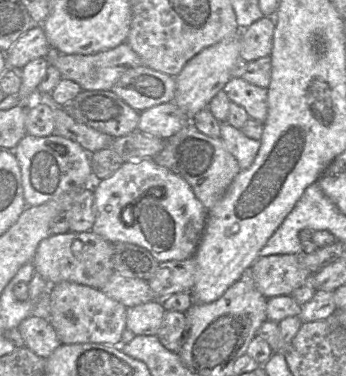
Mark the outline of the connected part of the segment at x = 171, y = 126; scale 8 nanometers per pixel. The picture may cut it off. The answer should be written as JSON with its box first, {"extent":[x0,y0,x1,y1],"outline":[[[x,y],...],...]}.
{"extent":[137,102,191,140],"outline":[[[174,102],[162,103],[140,112],[137,130],[166,140],[191,122],[191,119]]]}

